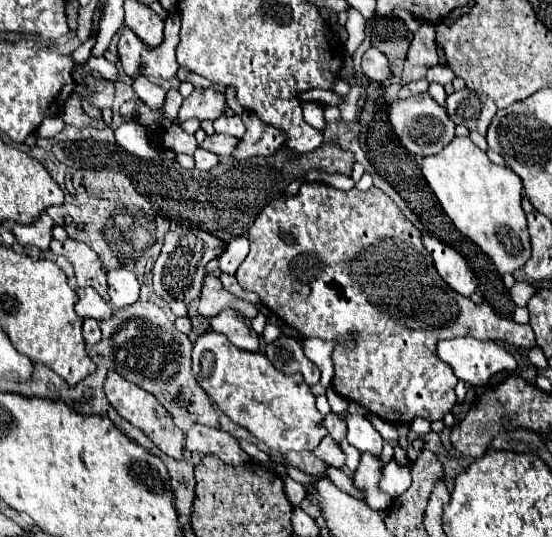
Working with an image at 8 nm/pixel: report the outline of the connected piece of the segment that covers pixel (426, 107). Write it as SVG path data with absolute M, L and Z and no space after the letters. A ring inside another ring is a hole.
M419 94L419 96L407 98L407 100L395 100L391 104L389 120L391 120L391 126L395 128L395 134L399 136L399 140L403 140L403 146L409 152L421 154L421 156L439 152L455 136L455 124L449 118L445 106L439 106L429 94Z

